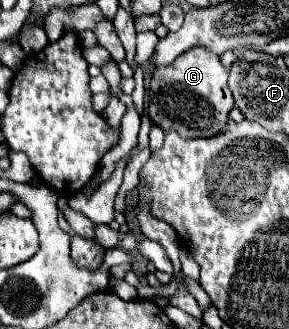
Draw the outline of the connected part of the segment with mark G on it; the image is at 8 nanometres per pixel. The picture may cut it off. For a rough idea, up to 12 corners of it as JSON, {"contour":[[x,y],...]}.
{"contour":[[203,47],[153,71],[147,117],[185,139],[229,121],[229,71]]}

